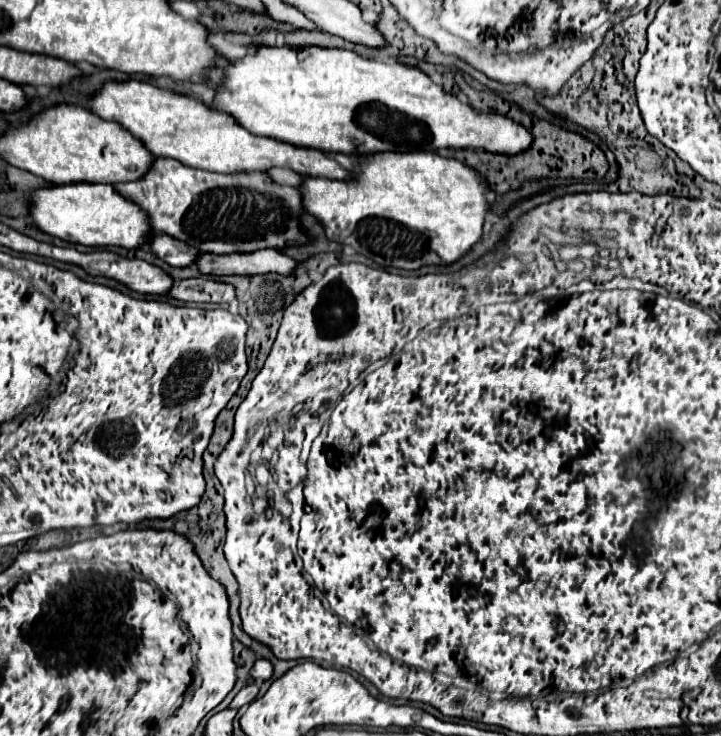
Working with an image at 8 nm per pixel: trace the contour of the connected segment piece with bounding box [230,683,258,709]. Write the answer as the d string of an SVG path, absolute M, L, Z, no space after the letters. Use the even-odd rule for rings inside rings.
M252 683L252 685L244 685L244 687L238 691L238 695L232 699L230 707L232 707L232 709L240 709L242 705L252 703L252 701L256 699L256 695L258 695L258 685L256 685L256 683Z

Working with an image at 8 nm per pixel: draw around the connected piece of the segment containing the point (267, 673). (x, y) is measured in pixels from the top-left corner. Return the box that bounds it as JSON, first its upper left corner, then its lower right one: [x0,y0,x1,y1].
[252,659,272,681]

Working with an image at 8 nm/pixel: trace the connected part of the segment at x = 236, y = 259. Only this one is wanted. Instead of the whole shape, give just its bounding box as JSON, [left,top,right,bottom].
[196,249,296,275]

